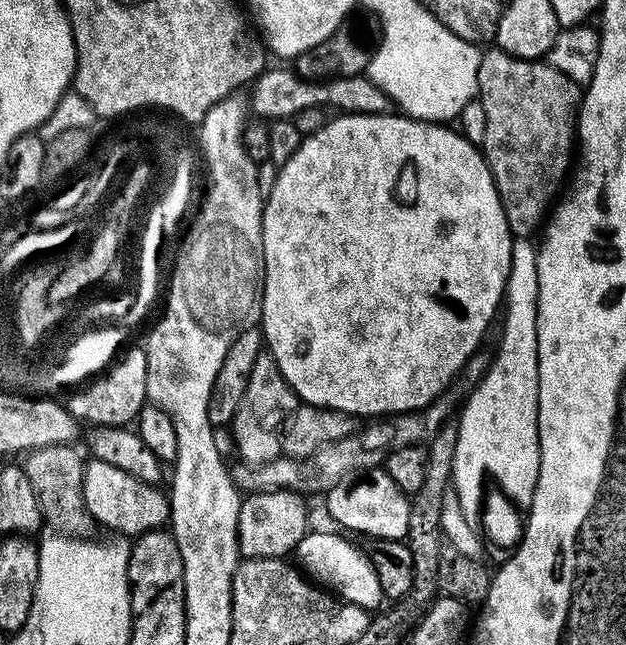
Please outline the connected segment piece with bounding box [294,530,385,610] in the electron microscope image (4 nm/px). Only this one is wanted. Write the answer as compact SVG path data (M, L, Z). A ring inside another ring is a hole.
M309 531L302 538L299 546L296 547L295 559L300 559L298 561L299 567L317 585L327 585L339 599L345 600L348 604L353 604L359 608L375 610L379 606L380 600L383 601L385 599L385 595L382 586L378 582L378 574L374 570L372 563L368 560L367 552L361 550L357 545L356 549L347 540L347 538L349 539L347 535L341 534L339 531L336 532Z

